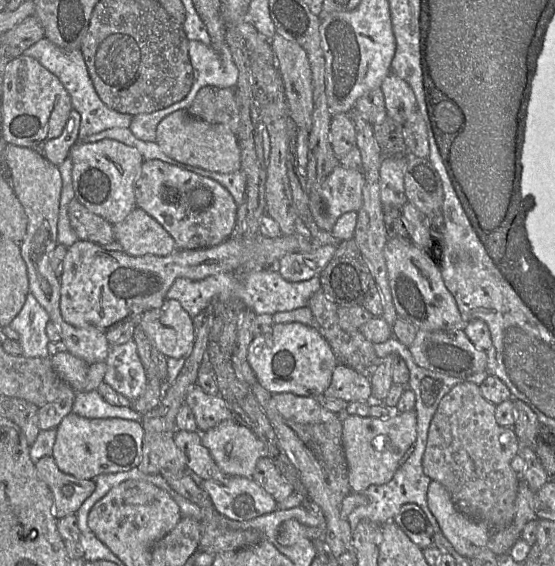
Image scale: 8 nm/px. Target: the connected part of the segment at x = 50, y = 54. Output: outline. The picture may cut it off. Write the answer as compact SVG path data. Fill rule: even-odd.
M43 37L34 45L27 48L23 54L35 58L42 66L57 76L64 85L70 95L73 109L81 116L78 134L79 142L87 136L106 129L129 128L133 116L108 108L99 98L88 73L80 48L68 51L58 47L49 39Z

